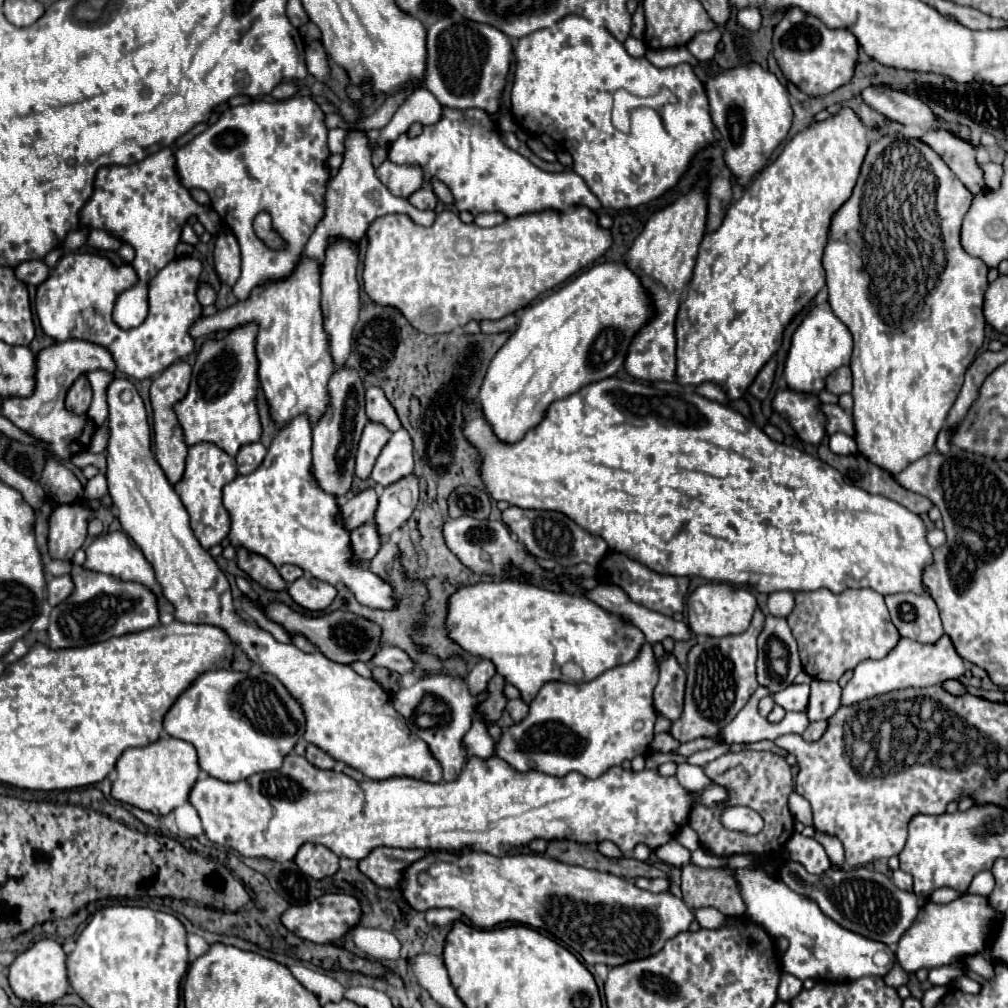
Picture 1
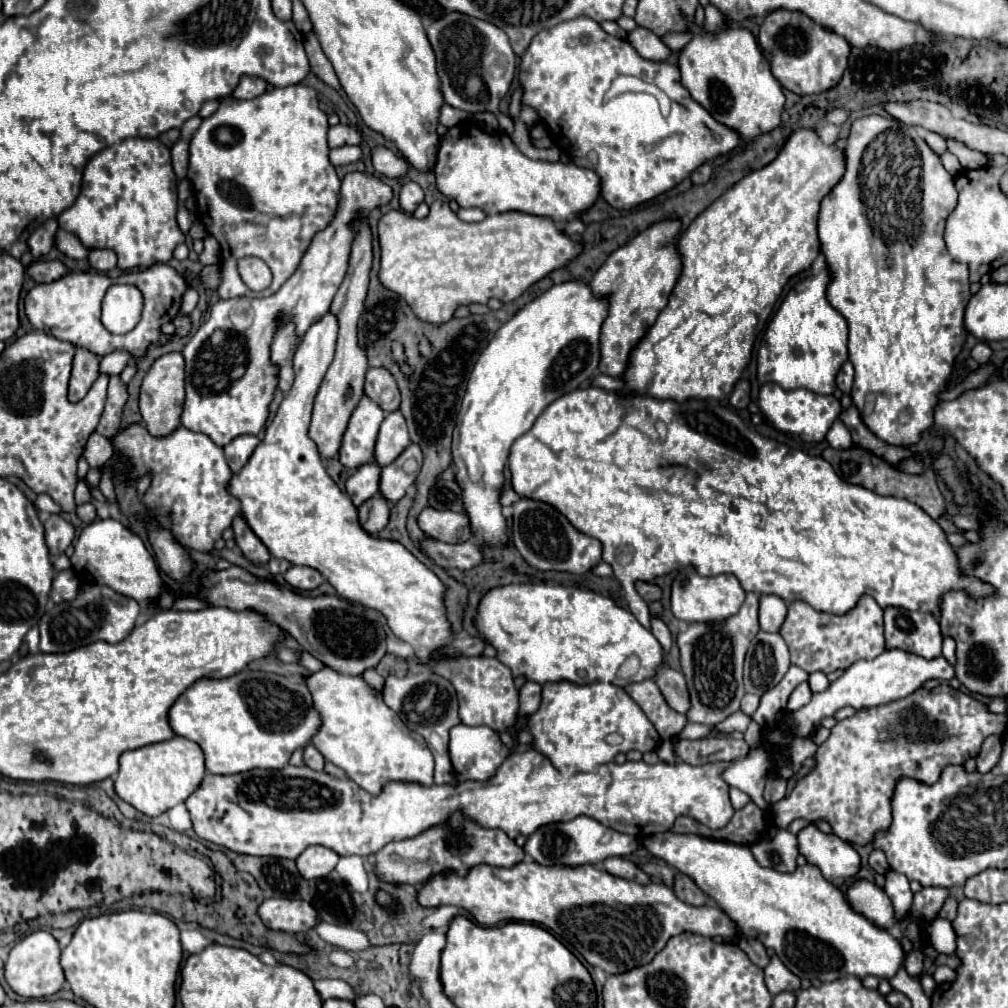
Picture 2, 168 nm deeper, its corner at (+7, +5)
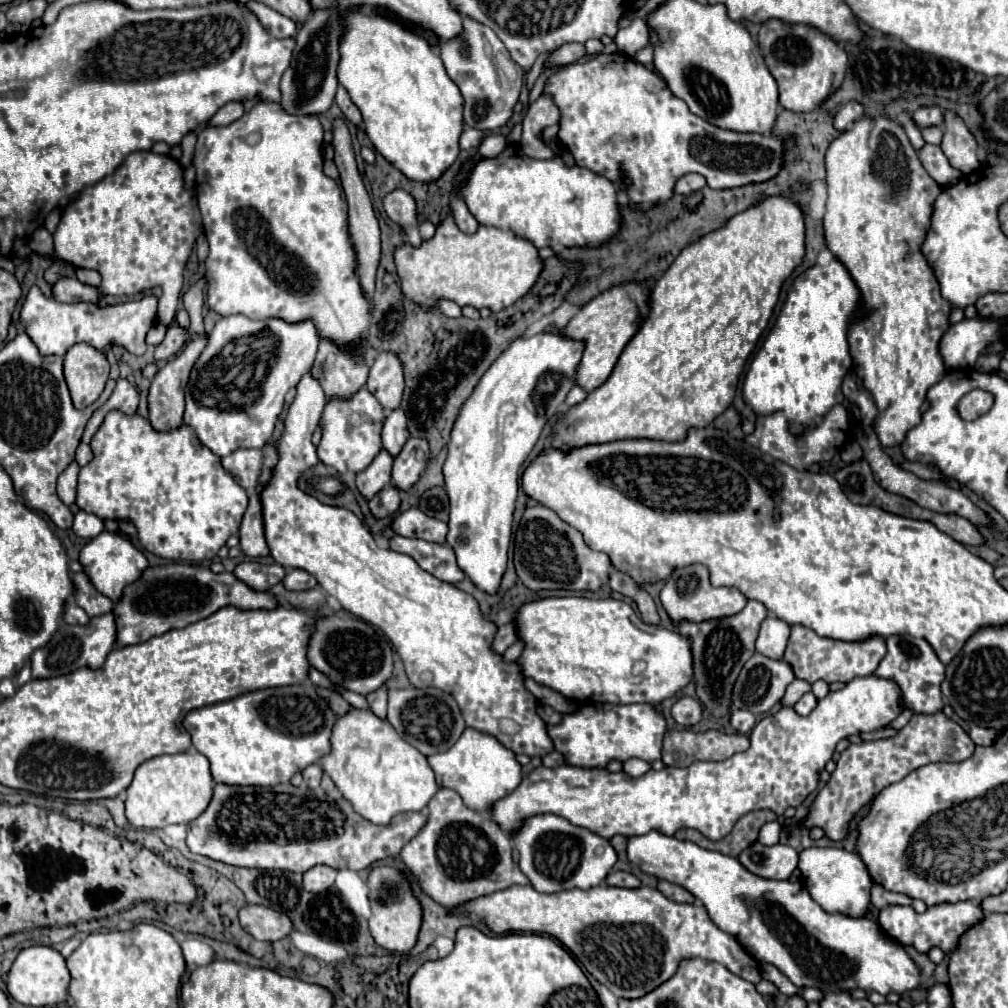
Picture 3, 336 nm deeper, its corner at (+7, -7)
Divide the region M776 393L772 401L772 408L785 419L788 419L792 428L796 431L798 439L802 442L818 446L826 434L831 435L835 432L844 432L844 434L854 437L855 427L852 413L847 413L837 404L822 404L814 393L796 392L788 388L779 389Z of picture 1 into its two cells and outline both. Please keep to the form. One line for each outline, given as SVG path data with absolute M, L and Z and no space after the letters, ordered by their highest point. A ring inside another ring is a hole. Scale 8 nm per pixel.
M779 389L772 401L772 408L780 413L796 431L802 442L820 445L826 435L826 419L820 411L820 400L814 393Z
M820 403L820 411L826 419L825 431L827 435L835 434L835 432L844 432L854 437L855 427L853 423L852 413L842 410L837 404Z

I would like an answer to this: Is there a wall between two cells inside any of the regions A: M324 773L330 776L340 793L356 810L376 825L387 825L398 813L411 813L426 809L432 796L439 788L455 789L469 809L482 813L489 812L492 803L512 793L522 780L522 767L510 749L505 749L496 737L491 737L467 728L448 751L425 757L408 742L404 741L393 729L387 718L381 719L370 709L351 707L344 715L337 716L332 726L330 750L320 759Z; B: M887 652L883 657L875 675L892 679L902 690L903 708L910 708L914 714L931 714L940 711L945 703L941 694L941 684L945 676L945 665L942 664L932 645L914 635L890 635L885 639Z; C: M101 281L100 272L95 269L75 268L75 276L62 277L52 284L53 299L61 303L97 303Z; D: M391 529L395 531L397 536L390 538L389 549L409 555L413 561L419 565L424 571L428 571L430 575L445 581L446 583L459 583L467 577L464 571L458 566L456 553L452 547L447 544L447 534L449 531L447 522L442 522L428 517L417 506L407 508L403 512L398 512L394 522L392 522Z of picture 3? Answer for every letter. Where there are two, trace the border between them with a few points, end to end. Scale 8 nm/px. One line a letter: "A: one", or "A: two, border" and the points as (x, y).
A: two, border (427, 758), (427, 763), (439, 787)
B: one
C: two, border (75, 275), (82, 282), (97, 287)
D: two, border (397, 536), (415, 537), (438, 544), (446, 544)

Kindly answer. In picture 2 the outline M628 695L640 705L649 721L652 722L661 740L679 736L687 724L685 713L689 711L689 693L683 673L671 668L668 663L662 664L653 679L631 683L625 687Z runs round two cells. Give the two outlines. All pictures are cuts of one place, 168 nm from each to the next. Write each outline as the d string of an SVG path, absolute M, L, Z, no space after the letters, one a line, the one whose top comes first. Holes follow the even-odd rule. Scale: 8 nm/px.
M665 663L660 666L660 670L658 670L653 681L658 684L664 700L671 709L681 714L689 711L689 693L683 673Z
M653 679L628 684L625 691L640 705L646 717L660 734L661 740L679 736L687 724L685 714L677 713L669 707Z

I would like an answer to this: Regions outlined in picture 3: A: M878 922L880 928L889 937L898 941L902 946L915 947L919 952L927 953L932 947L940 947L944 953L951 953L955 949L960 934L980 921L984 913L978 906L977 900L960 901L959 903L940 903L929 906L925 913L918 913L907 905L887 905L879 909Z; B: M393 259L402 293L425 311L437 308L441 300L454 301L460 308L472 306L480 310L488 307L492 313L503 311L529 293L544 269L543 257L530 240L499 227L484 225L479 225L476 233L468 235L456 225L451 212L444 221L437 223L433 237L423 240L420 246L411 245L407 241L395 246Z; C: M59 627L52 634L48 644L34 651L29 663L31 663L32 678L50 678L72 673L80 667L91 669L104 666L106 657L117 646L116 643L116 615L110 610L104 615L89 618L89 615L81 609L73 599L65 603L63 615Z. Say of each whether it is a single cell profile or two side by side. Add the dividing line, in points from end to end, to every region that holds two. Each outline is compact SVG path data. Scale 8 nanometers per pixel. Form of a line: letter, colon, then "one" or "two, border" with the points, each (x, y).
A: one
B: one
C: two, border (89, 618), (85, 624), (62, 622)

